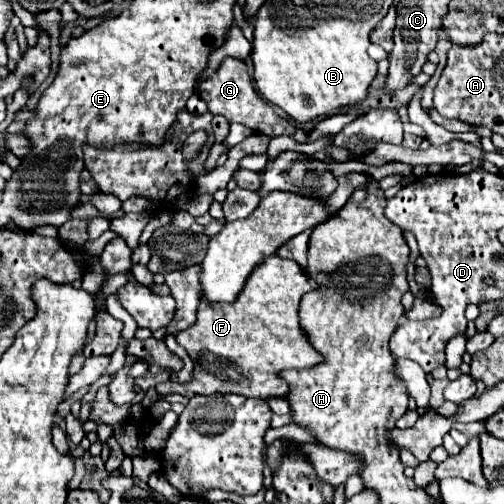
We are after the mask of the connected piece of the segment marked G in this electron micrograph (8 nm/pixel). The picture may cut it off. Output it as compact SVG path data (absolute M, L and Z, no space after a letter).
M225 57L223 63L221 63L221 67L207 81L201 83L199 95L207 103L207 107L209 107L209 111L213 115L223 115L229 123L247 125L251 131L263 133L267 137L289 135L289 137L293 137L297 141L307 141L309 139L309 133L307 131L303 131L299 125L295 125L287 117L277 115L275 107L259 97L259 93L253 87L253 81L249 77L249 69L247 69L247 65L241 59Z

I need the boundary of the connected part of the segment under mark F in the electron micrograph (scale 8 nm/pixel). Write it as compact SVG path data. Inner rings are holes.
M271 255L251 271L251 277L247 277L243 291L233 303L211 303L203 297L195 325L177 333L177 343L195 363L193 377L187 383L169 379L155 387L157 393L161 397L171 393L185 397L193 397L195 393L237 393L261 399L287 395L287 383L277 377L277 371L313 367L323 361L301 331L297 315L301 295L311 289L309 279L295 261Z

